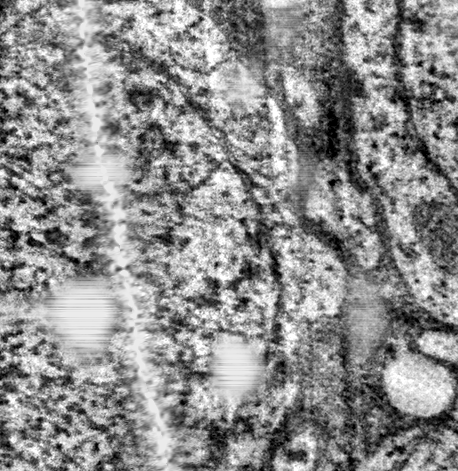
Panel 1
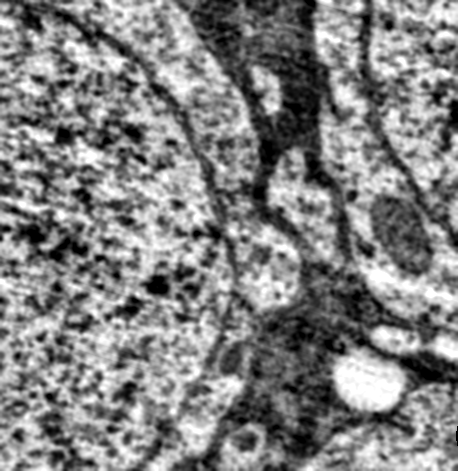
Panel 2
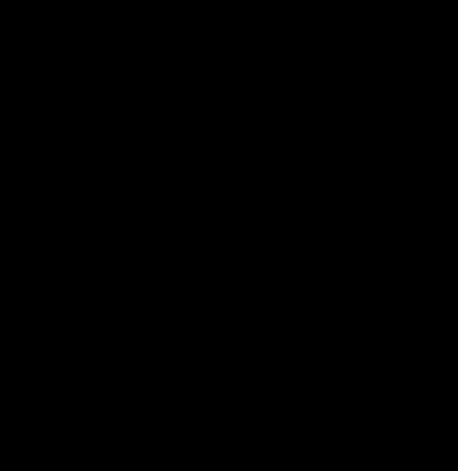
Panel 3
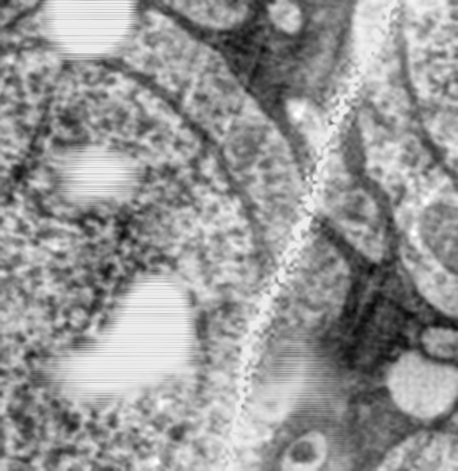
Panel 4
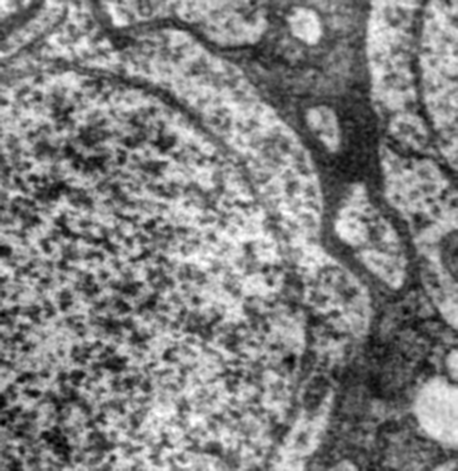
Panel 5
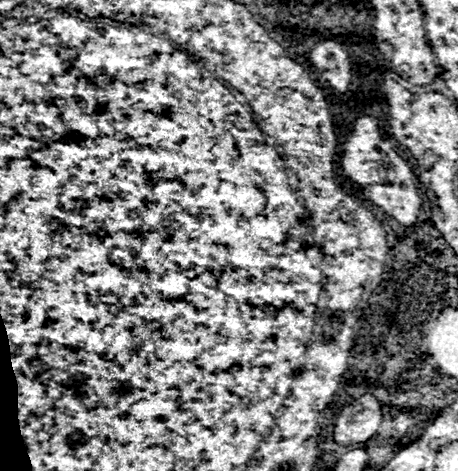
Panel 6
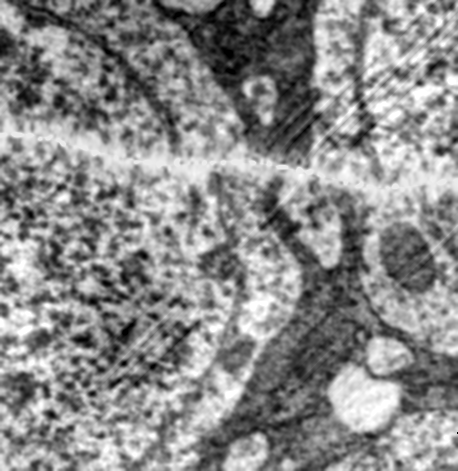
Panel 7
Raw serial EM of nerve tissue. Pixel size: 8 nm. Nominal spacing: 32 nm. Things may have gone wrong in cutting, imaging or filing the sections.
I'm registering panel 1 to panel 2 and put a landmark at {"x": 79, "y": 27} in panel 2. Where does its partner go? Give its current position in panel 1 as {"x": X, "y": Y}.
{"x": 109, "y": 47}

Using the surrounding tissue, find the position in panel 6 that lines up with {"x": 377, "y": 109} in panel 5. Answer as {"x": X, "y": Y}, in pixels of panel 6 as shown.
{"x": 383, "y": 45}

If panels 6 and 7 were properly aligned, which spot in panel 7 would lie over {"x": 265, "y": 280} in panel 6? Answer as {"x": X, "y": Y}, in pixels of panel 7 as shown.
{"x": 178, "y": 299}

